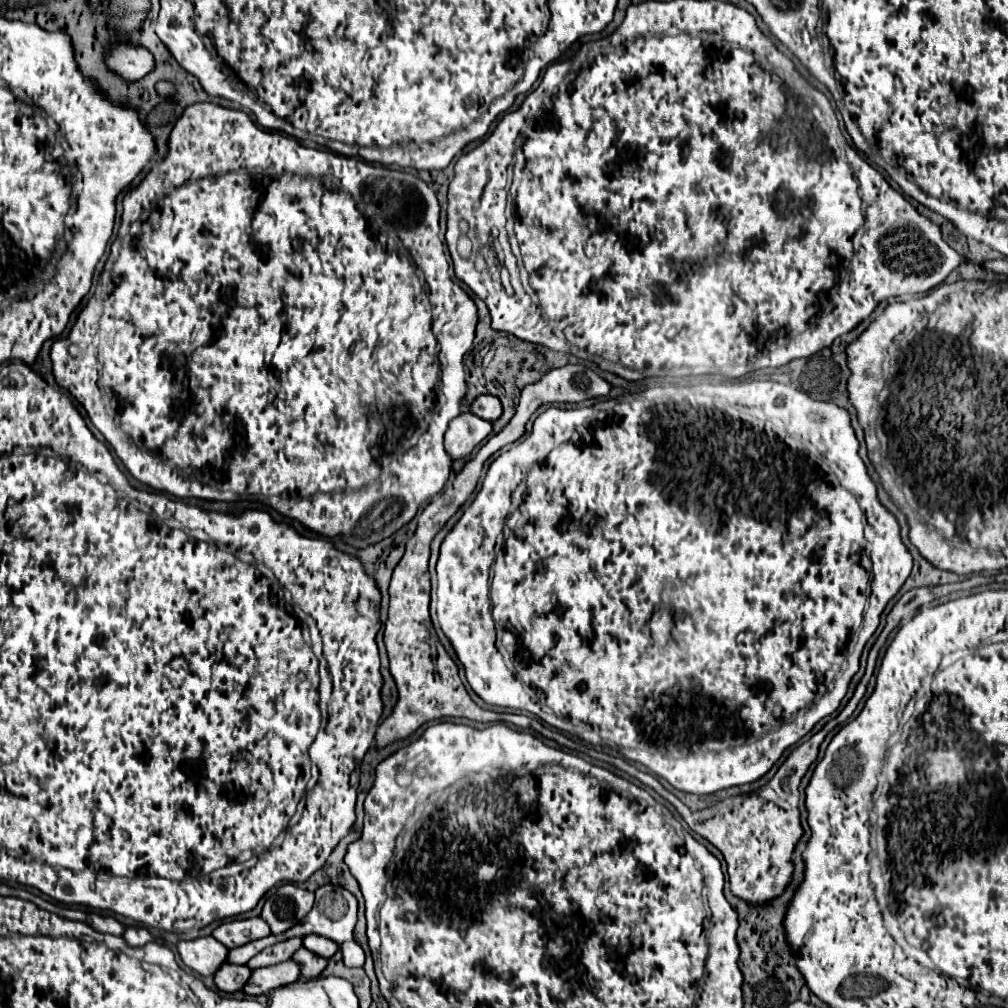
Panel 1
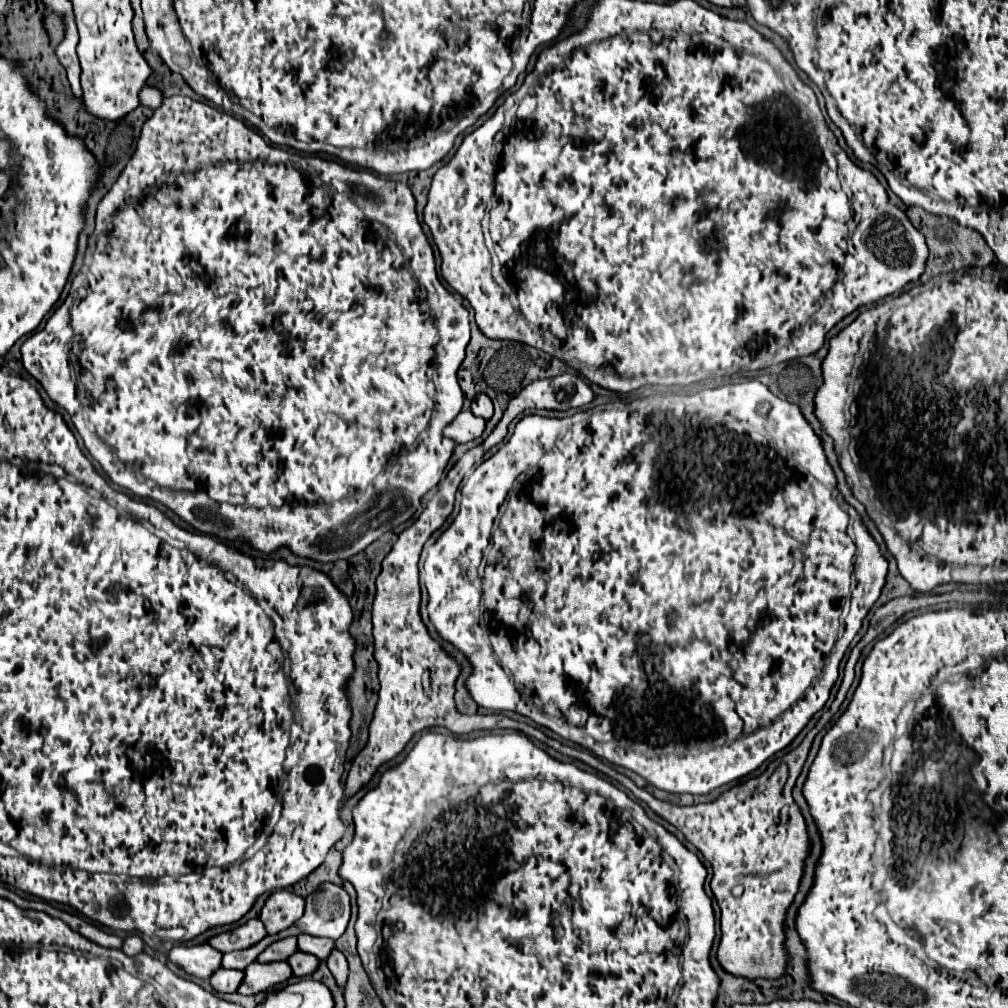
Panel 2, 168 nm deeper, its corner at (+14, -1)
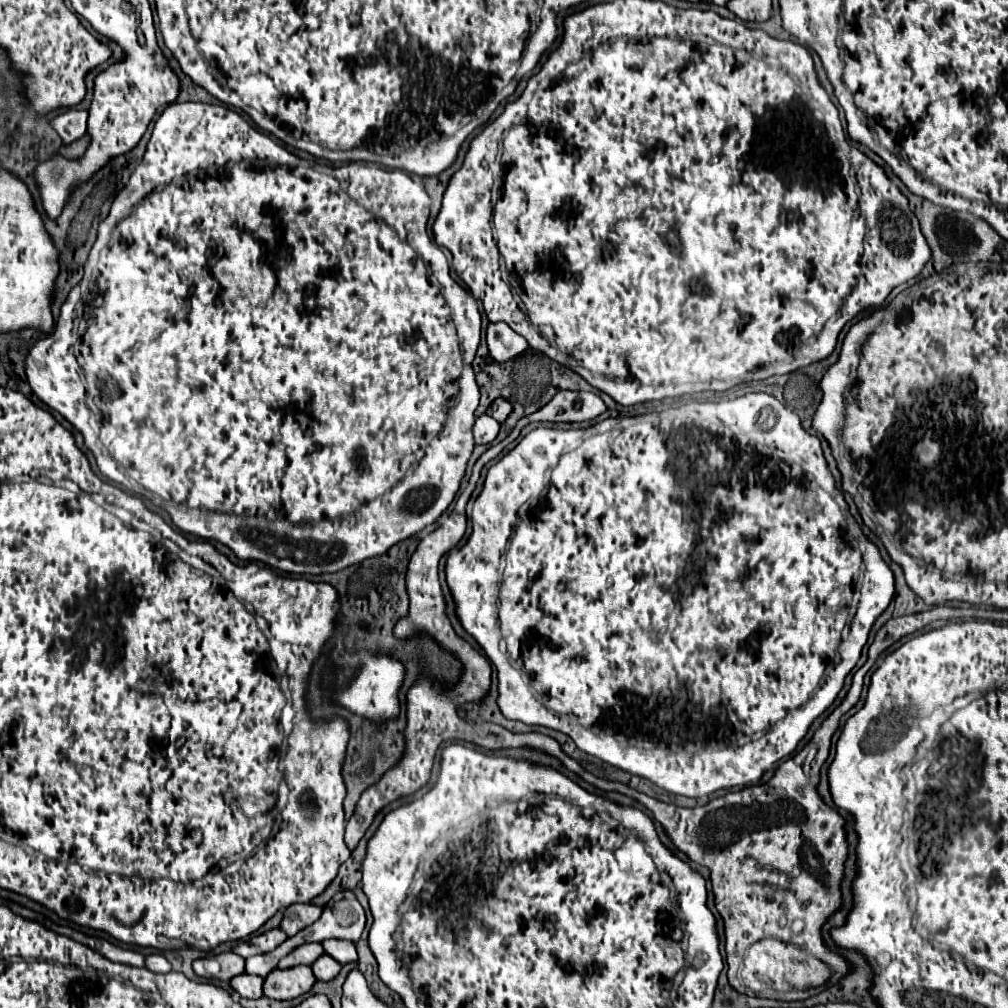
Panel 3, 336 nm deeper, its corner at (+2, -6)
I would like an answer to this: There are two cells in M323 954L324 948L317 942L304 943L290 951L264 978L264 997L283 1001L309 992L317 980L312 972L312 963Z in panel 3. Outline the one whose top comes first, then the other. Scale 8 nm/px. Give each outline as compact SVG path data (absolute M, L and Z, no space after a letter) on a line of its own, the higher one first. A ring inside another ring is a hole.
M304 943L302 946L290 951L288 955L280 959L278 969L290 969L301 965L312 966L312 963L324 954L324 948L321 943Z
M301 965L290 969L275 968L263 981L263 995L280 1001L291 1000L309 992L316 982L311 966Z

